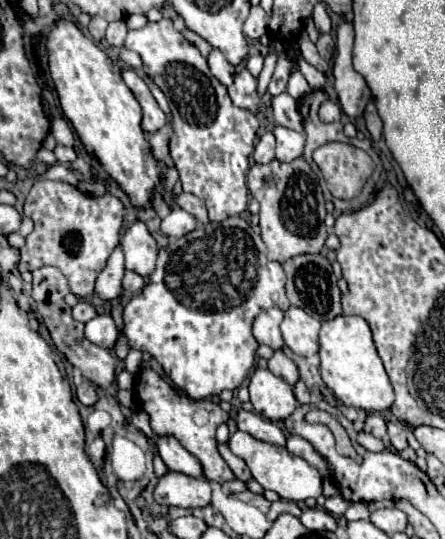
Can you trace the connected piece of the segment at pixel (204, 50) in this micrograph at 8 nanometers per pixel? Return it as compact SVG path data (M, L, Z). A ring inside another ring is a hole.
M184 29L182 35L184 35L184 37L202 53L202 57L208 57L208 53L210 53L210 49L212 49L212 47L208 45L208 41L204 41L200 35L196 35L196 33L190 31L190 29Z

